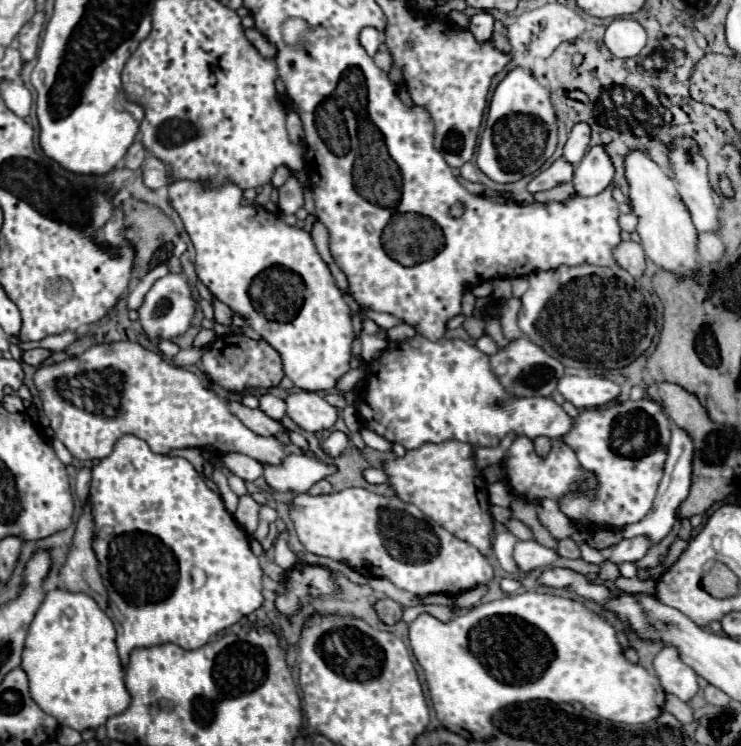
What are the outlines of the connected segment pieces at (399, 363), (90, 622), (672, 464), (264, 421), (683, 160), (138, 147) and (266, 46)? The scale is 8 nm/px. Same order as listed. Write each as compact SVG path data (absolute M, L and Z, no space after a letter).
M416 334L412 340L392 342L380 360L366 364L366 382L364 400L358 402L362 426L374 430L392 444L402 444L406 450L418 448L426 442L438 444L446 440L458 440L470 446L498 446L508 432L528 438L560 438L574 426L574 418L552 398L510 398L492 374L488 356L464 340L432 342Z
M50 590L40 604L22 652L22 670L30 680L32 700L50 716L58 720L60 726L82 730L96 730L106 724L110 716L124 712L130 706L130 694L124 684L124 670L116 650L116 630L112 620L98 608L98 604L88 594L74 594L66 590Z
M674 428L670 444L668 444L668 458L666 458L666 466L664 466L664 478L660 482L654 506L652 506L652 510L648 512L646 518L642 518L638 524L626 526L622 530L624 538L634 538L634 536L644 534L652 542L660 542L672 530L672 526L676 522L676 510L686 500L686 496L690 492L690 484L692 484L692 458L694 458L694 446L692 446L690 434L686 430Z
M230 402L228 408L230 408L230 412L234 416L240 418L240 422L244 426L248 426L252 432L256 432L260 436L276 436L276 438L280 438L282 432L286 432L282 422L268 418L262 410L250 410L240 402Z
M676 136L670 144L664 144L664 154L668 158L672 172L674 172L676 190L678 190L680 198L684 200L684 204L688 206L696 230L716 232L716 228L718 228L718 220L716 220L718 208L712 200L712 190L710 190L710 182L708 182L708 162L704 160L704 156L700 152L698 142L692 136Z
M134 142L124 156L124 166L130 170L138 170L144 162L144 156L146 156L146 148L140 142Z
M250 28L250 30L246 30L244 34L246 34L246 38L252 42L252 46L256 46L256 50L258 50L264 58L274 58L274 56L276 56L276 48L274 48L258 30Z

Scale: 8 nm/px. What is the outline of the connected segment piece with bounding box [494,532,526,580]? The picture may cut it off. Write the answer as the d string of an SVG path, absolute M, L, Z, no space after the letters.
M502 532L496 536L496 542L494 542L494 554L500 562L500 566L508 572L508 574L516 574L520 580L526 578L524 572L518 572L518 566L512 558L512 550L514 550L514 544L518 542L518 538L512 534L512 532Z

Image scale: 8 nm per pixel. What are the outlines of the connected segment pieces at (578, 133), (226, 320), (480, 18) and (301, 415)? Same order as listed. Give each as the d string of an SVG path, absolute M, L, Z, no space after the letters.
M576 122L574 124L574 128L570 130L570 136L568 136L568 142L564 146L564 158L570 164L578 164L582 160L582 156L588 150L590 134L592 134L592 130L586 122Z
M212 298L214 302L212 302L212 306L214 306L214 318L216 318L216 322L220 322L220 324L230 324L230 318L232 318L232 310L224 304L224 302L220 302L218 298Z
M480 10L478 14L474 14L474 16L470 18L470 26L468 26L468 28L470 28L472 34L476 36L476 40L484 42L484 40L490 40L492 30L494 30L494 22L496 22L496 18L494 18L490 12Z
M298 390L286 398L286 414L306 432L320 432L334 426L338 410L316 392Z

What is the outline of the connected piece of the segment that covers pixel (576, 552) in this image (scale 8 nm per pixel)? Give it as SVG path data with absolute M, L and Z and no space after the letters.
M566 536L566 538L558 540L558 554L562 558L580 558L580 548L576 546L576 542L570 536Z

